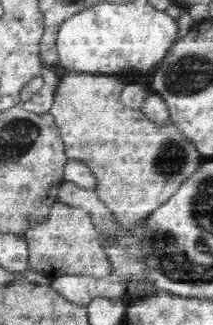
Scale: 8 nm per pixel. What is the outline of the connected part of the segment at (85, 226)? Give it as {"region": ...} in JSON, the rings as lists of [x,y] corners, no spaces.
{"region":[[[55,202],[47,218],[25,233],[28,245],[29,269],[54,279],[66,275],[84,275],[102,279],[114,272],[109,257],[106,256],[102,237],[96,233],[89,212],[77,206],[66,207],[63,202]]]}

